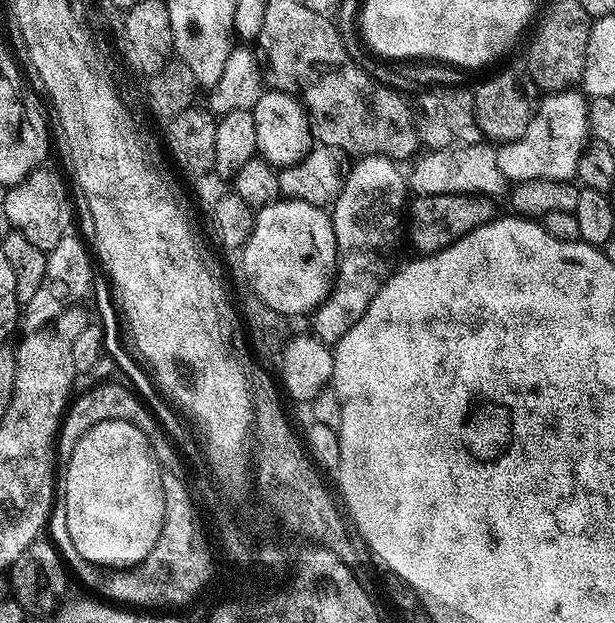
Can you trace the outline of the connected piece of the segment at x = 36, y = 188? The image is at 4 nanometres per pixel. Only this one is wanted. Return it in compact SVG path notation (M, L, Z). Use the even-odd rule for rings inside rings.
M47 166L34 169L33 172L22 182L11 185L6 194L6 218L9 225L15 231L20 232L29 240L33 246L38 246L38 250L48 253L62 242L62 238L69 235L72 224L72 200L68 197L68 188L64 185L64 180L56 172L51 172Z

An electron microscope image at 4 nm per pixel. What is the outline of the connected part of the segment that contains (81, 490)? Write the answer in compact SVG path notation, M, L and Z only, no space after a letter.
M99 422L74 446L65 468L68 469L64 472L62 506L66 510L66 530L70 530L74 550L102 568L123 570L140 564L156 547L163 524L164 487L160 466L146 435L128 422Z

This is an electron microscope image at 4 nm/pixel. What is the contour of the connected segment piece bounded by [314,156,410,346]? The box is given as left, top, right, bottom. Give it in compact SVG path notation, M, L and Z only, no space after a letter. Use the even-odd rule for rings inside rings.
M362 156L353 164L356 165L347 169L342 190L330 208L336 239L336 278L332 293L314 313L314 335L329 346L336 345L342 334L366 314L370 302L374 302L374 294L388 279L388 259L395 254L400 236L402 240L406 201L410 196L405 177L400 177L396 169L397 161L387 156Z

